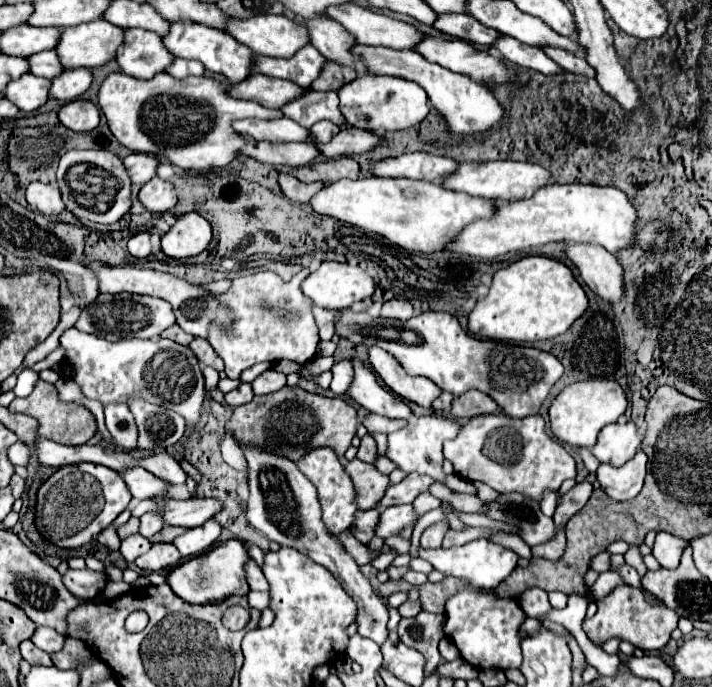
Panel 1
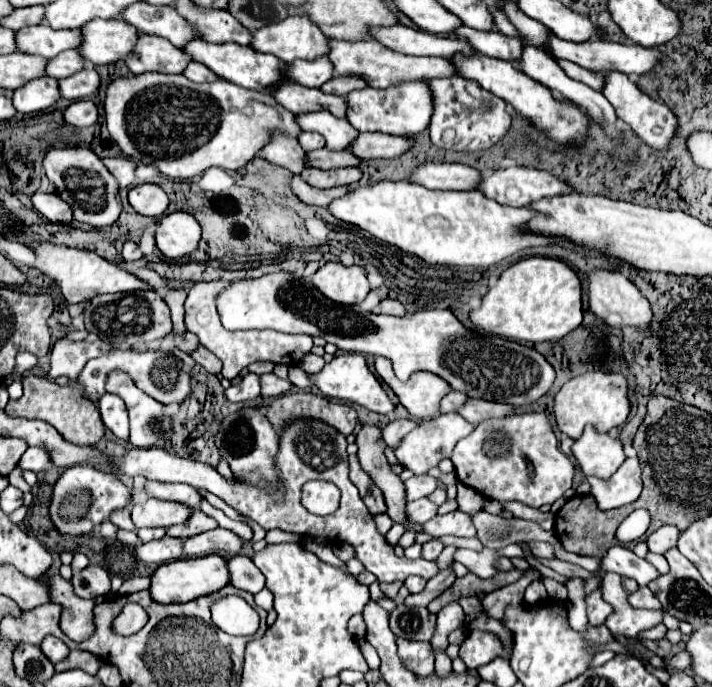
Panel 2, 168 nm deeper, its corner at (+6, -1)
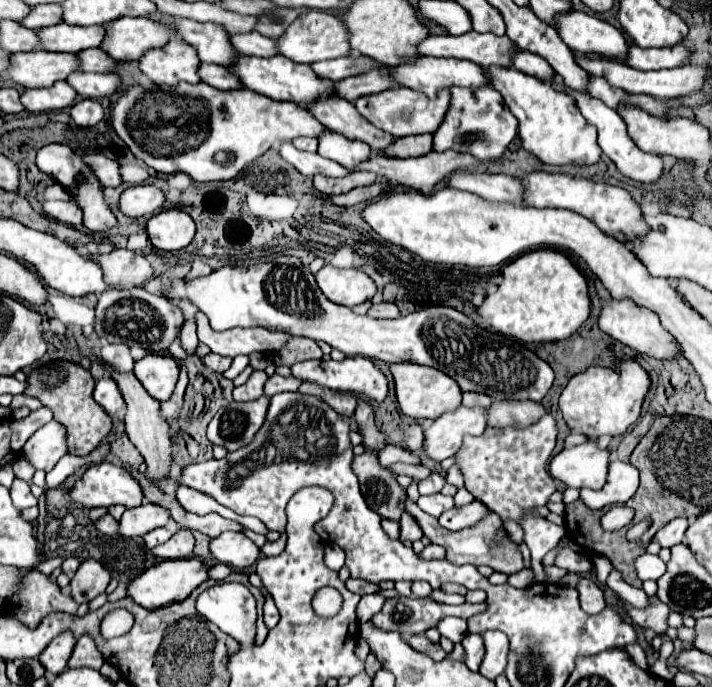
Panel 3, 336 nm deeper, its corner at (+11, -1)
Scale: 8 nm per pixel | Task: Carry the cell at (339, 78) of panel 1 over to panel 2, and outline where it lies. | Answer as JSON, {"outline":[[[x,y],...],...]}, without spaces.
{"outline":[[[339,76],[339,78],[331,78],[329,82],[325,82],[321,86],[323,92],[327,94],[337,94],[337,96],[347,96],[353,90],[361,90],[365,88],[365,80],[359,76]]]}

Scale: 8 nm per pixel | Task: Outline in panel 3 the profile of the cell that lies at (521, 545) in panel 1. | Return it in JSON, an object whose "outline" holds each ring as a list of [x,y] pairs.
{"outline":[[[472,502],[468,506],[462,506],[462,508],[452,508],[448,512],[444,512],[438,522],[440,526],[444,526],[446,530],[462,530],[462,528],[468,528],[472,526],[476,520],[480,520],[482,516],[486,514],[486,506],[482,502]]]}

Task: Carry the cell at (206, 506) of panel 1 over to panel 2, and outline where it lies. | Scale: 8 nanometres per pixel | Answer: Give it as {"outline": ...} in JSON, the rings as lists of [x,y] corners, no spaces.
{"outline":[[[145,498],[133,504],[131,520],[135,528],[155,528],[155,526],[173,526],[189,518],[191,510],[179,502],[165,502],[159,498]]]}

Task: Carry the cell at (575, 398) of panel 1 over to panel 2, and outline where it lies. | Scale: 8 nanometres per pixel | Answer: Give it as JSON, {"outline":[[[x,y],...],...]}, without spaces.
{"outline":[[[585,372],[571,378],[555,396],[555,418],[563,434],[577,440],[585,426],[593,426],[597,432],[609,432],[619,428],[631,412],[629,382],[623,374],[613,372]]]}

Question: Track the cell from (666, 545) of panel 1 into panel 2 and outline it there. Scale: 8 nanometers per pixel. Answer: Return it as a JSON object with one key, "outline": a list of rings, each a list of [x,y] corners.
{"outline":[[[661,526],[647,538],[647,546],[651,552],[665,554],[669,548],[677,544],[677,538],[679,538],[679,530],[675,526]]]}

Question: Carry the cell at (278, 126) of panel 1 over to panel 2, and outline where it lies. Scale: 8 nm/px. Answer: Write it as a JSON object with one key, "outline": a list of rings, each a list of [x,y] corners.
{"outline":[[[275,134],[271,144],[265,146],[261,152],[261,158],[279,164],[283,168],[289,168],[293,174],[301,174],[309,168],[305,152],[301,150],[297,138],[285,138],[283,134]]]}

